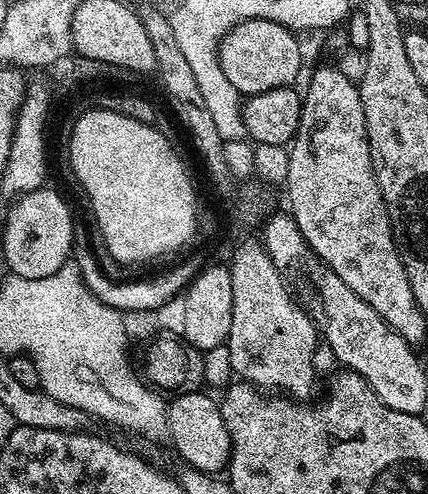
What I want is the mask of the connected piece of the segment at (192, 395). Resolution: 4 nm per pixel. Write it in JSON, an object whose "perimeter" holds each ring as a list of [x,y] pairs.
{"perimeter":[[[182,391],[168,401],[168,439],[173,439],[173,448],[185,459],[184,463],[196,472],[221,474],[228,469],[231,454],[231,438],[223,422],[220,403],[201,392]]]}

